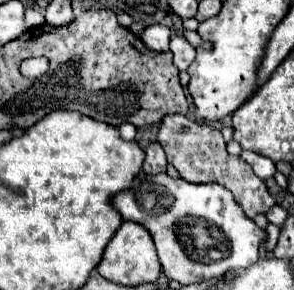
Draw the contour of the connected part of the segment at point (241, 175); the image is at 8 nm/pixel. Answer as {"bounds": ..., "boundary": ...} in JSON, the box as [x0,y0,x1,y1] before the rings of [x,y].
{"bounds":[157,115,275,217],"boundary":[[[168,115],[160,123],[157,143],[165,149],[167,161],[179,171],[181,179],[189,183],[221,183],[223,187],[233,191],[235,201],[243,207],[247,217],[267,213],[275,205],[271,193],[267,193],[265,183],[253,173],[253,169],[239,157],[231,157],[225,151],[225,141],[219,129],[191,121],[184,115]]]}

